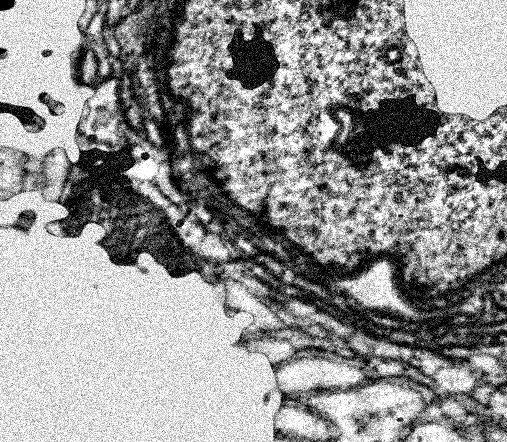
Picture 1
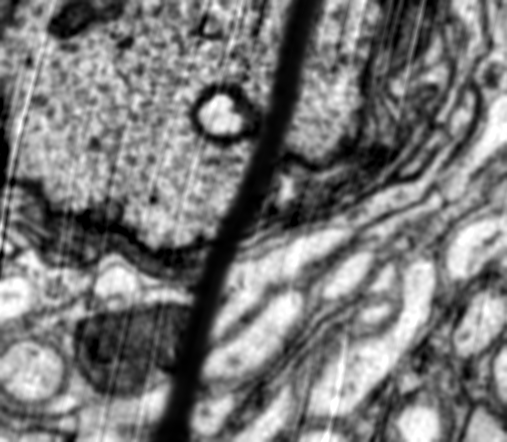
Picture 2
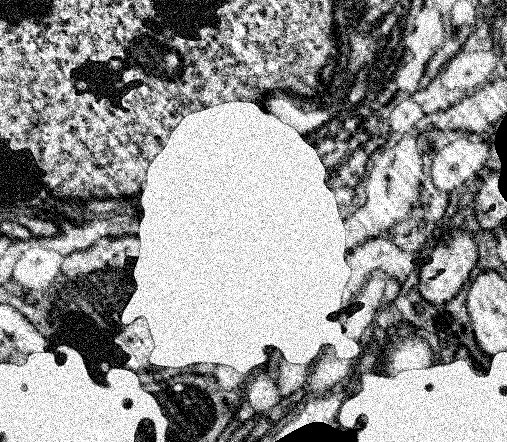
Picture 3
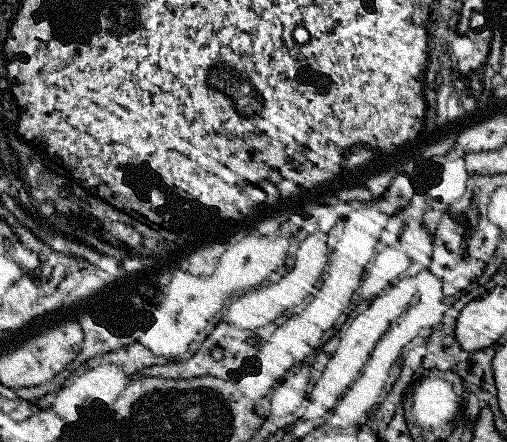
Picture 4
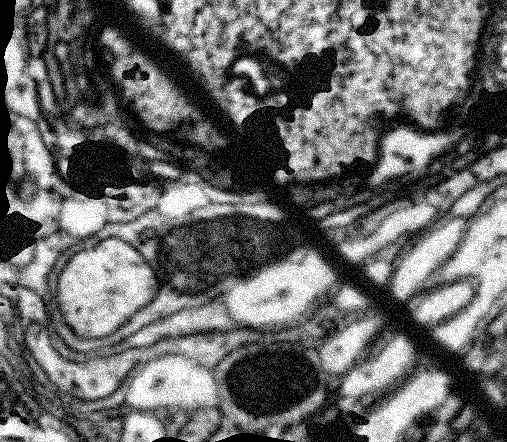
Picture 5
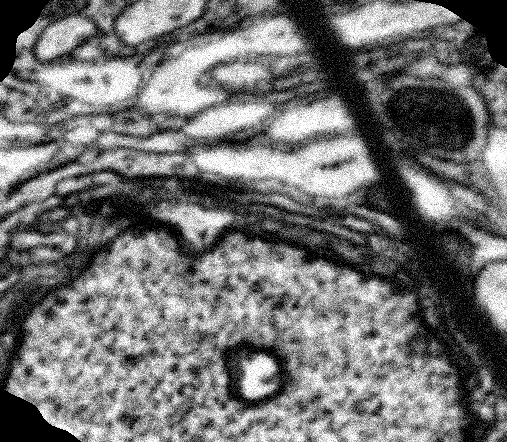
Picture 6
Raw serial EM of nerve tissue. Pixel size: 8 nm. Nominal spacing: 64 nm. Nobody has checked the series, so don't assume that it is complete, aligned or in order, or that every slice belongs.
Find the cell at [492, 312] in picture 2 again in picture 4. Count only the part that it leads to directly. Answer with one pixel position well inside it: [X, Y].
[481, 323]

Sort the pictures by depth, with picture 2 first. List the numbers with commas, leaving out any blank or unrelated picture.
2, 6, 5, 1, 3, 4

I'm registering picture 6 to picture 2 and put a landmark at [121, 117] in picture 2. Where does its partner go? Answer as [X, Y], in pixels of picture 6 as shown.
[341, 420]

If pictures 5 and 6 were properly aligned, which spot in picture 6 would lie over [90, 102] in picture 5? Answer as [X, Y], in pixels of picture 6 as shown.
[486, 423]

